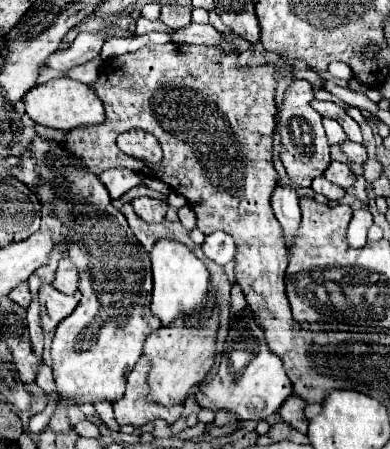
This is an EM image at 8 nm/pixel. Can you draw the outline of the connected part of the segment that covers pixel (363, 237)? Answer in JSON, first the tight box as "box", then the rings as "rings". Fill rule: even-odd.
{"box":[351,208,373,248],"rings":[[[357,208],[351,220],[351,234],[353,234],[353,248],[361,248],[367,244],[367,230],[373,224],[373,216],[367,208]]]}

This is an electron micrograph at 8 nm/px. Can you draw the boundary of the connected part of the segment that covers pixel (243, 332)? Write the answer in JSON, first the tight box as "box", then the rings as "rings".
{"box":[197,306,293,420],"rings":[[[247,306],[241,316],[233,318],[229,328],[221,364],[217,374],[205,382],[197,392],[197,402],[203,408],[231,410],[239,414],[239,420],[265,420],[281,408],[281,404],[293,394],[293,384],[281,364],[281,358],[273,354],[265,342],[265,332],[257,324],[253,310]]]}

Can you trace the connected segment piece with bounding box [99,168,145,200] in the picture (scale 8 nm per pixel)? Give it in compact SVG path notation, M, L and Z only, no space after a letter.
M119 168L119 170L105 170L99 180L105 184L105 188L109 190L111 198L117 200L121 198L125 192L129 192L131 188L135 186L141 186L145 176L139 174L139 172L131 172L131 170L125 170L125 168Z

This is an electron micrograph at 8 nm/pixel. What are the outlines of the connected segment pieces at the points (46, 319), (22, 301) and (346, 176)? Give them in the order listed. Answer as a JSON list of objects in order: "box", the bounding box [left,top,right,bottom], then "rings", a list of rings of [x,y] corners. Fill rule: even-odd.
[{"box":[39,284,77,332],"rings":[[[51,284],[39,288],[39,306],[41,306],[41,328],[45,332],[51,332],[57,328],[57,324],[67,318],[75,308],[77,300],[73,296],[61,294]]]},{"box":[9,282,31,308],"rings":[[[23,282],[23,284],[17,286],[17,288],[13,288],[13,290],[9,292],[9,298],[11,298],[13,302],[17,302],[21,308],[27,308],[29,302],[31,302],[31,292],[29,292],[27,282]]]},{"box":[323,162,355,188],"rings":[[[331,162],[323,176],[325,176],[327,180],[339,184],[341,188],[349,188],[349,186],[353,186],[353,182],[355,182],[355,176],[353,176],[353,172],[349,170],[349,166],[345,166],[345,164],[341,164],[341,162]]]}]

